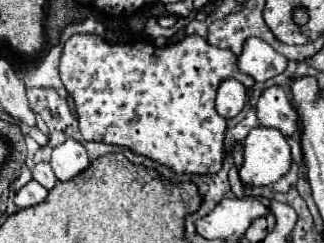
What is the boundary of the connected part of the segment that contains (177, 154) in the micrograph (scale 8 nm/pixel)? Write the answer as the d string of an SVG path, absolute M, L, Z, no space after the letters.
M77 33L65 41L59 73L67 93L75 101L79 129L85 141L129 147L131 151L151 157L179 175L205 175L221 169L225 119L215 111L215 93L221 81L233 77L248 89L255 85L255 79L239 71L237 57L231 51L217 49L197 35L185 37L181 43L169 47L155 47L144 42L111 44L99 35Z

